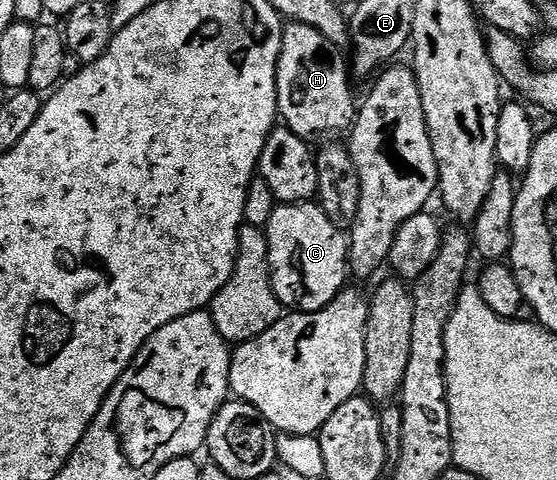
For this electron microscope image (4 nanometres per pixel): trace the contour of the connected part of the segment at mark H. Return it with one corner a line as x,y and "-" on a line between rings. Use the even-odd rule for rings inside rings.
290,23
283,28
278,56
278,111
285,128
313,139
321,133
345,134
353,126
356,101
354,105
354,93
350,90
352,73
342,53
339,46
312,27

